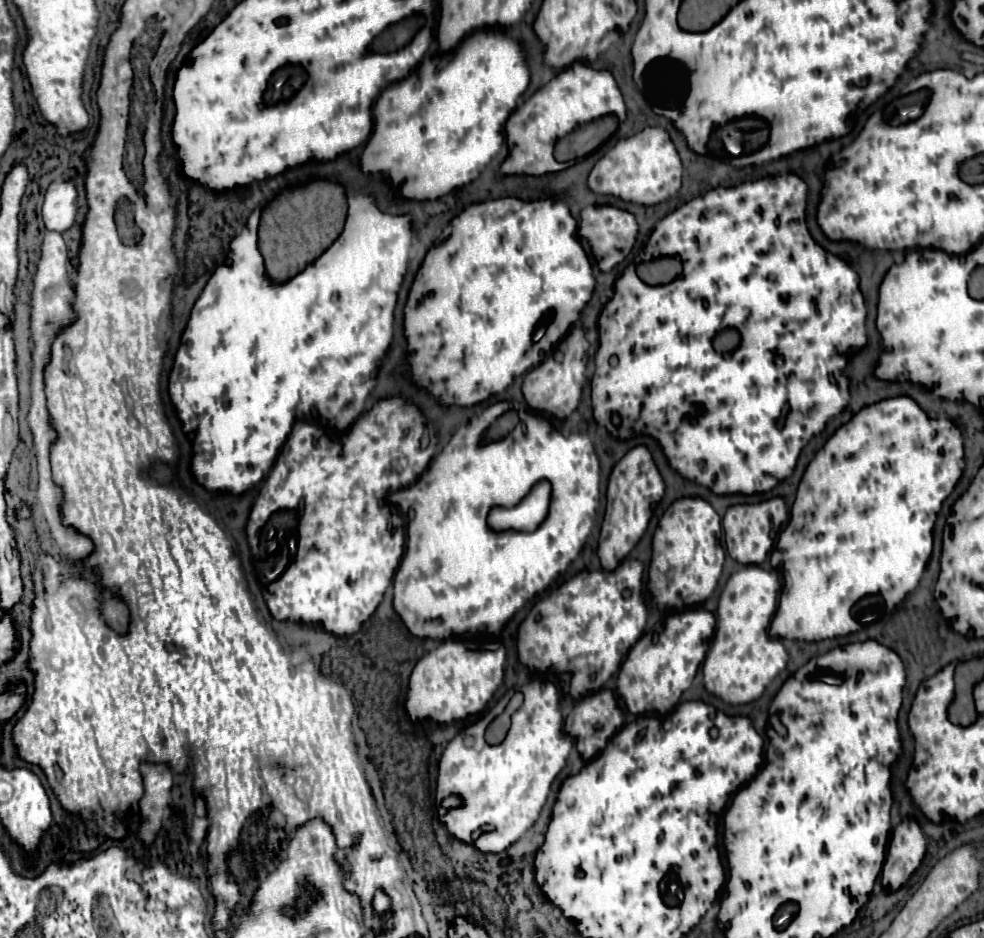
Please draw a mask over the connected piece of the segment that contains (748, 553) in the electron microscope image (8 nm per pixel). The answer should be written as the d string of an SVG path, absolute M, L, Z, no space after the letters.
M772 498L766 502L758 502L758 504L730 506L722 520L724 542L726 542L728 554L742 564L764 564L768 558L768 552L772 550L774 540L776 540L776 534L774 534L776 526L780 532L786 520L788 520L788 508L782 498Z

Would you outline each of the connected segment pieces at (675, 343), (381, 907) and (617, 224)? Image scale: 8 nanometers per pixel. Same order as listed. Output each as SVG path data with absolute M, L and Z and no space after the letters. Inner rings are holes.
M780 174L774 178L762 178L754 182L744 182L734 188L714 188L704 196L698 196L678 210L664 216L644 250L640 252L640 260L652 260L656 256L678 256L684 262L684 272L678 280L662 286L648 286L636 276L636 272L624 272L614 286L614 298L604 306L598 326L600 326L600 348L596 356L596 374L592 378L592 408L598 424L614 430L612 434L620 438L630 438L636 432L630 430L646 430L646 434L654 436L664 450L670 466L678 470L684 478L694 480L702 486L708 486L716 494L754 494L768 492L778 482L788 478L798 462L802 446L822 432L826 422L840 414L850 402L850 378L846 376L846 364L850 362L848 352L856 348L864 348L868 342L866 336L866 304L862 292L858 288L860 276L852 268L850 262L822 250L810 236L806 226L806 196L808 184L796 174ZM724 328L738 328L742 334L740 346L730 354L718 354L712 346L712 338Z
M376 890L374 898L372 898L372 910L378 916L392 914L392 898L388 894L384 894L384 890Z
M586 206L580 212L578 220L578 234L592 246L592 254L598 260L598 268L602 272L610 272L616 264L620 264L632 250L636 236L638 236L638 224L632 212L620 210L614 206Z

